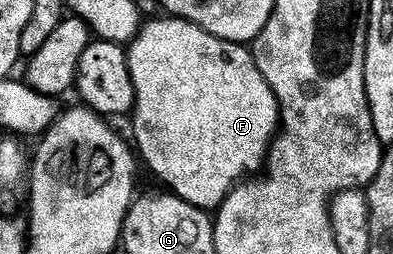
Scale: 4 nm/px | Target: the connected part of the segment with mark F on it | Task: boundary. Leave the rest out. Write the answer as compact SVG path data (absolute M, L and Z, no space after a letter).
M164 18L148 20L147 61L143 61L139 49L143 41L139 45L131 43L127 49L131 85L135 85L132 142L140 162L144 166L146 163L174 195L196 207L216 209L242 176L262 170L267 148L279 130L277 98L271 93L271 85L263 81L263 73L259 73L248 46L215 37L185 19Z

